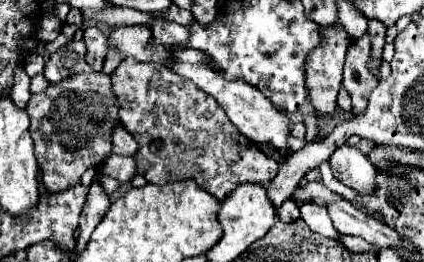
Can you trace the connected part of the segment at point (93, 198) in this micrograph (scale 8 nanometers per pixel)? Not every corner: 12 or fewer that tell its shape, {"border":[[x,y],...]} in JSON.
{"border":[[98,176],[80,214],[80,238],[88,242],[110,208]]}

